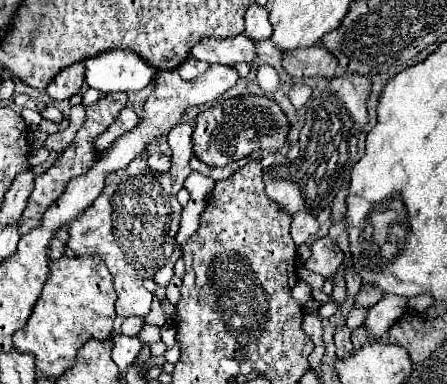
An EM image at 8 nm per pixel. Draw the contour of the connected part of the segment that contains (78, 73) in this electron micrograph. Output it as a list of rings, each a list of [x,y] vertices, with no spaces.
[[[78,63],[78,65],[70,65],[66,69],[62,69],[54,81],[46,87],[46,93],[56,99],[56,101],[64,101],[64,99],[70,99],[72,95],[76,95],[84,83],[84,71],[86,71],[86,65],[84,63]]]

